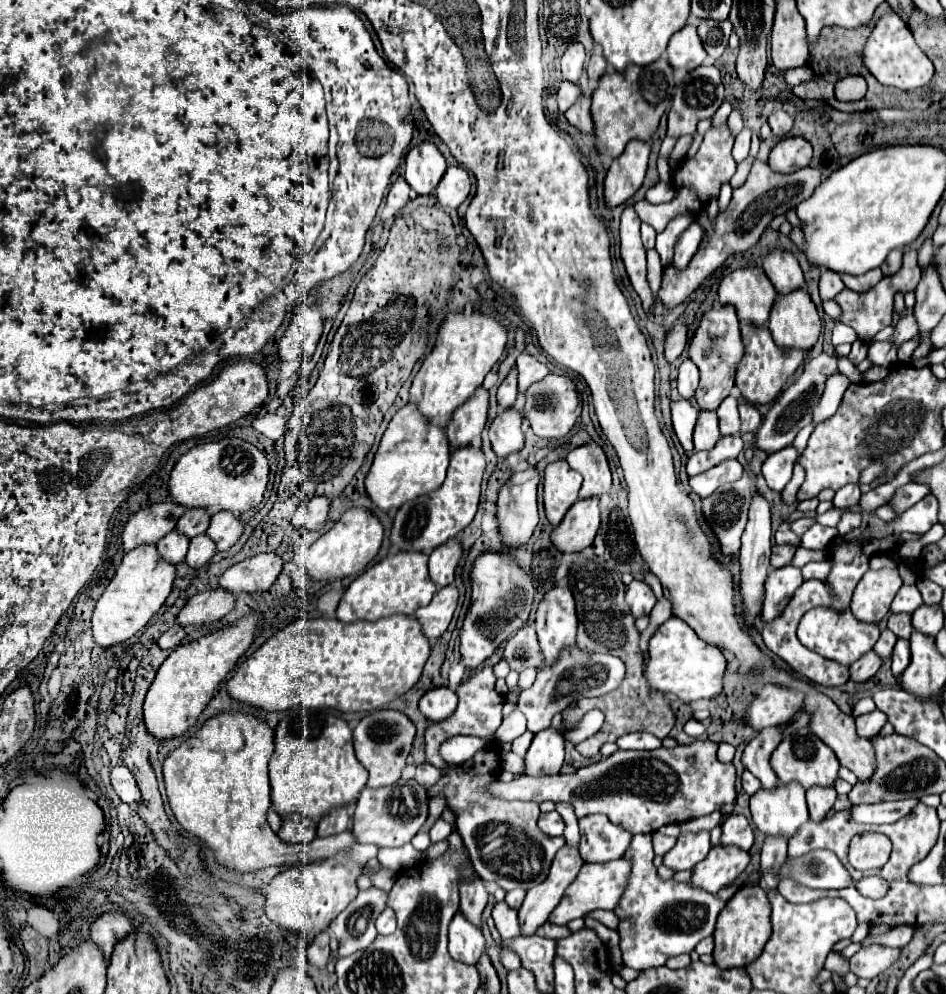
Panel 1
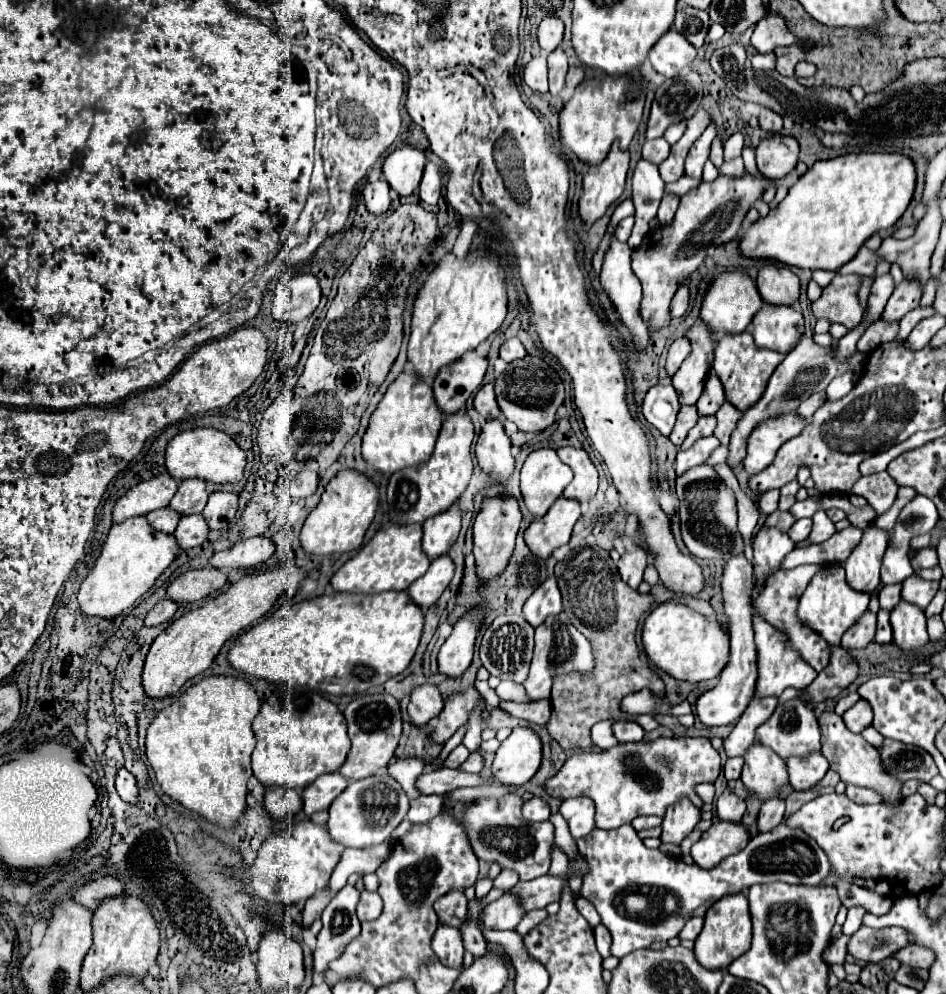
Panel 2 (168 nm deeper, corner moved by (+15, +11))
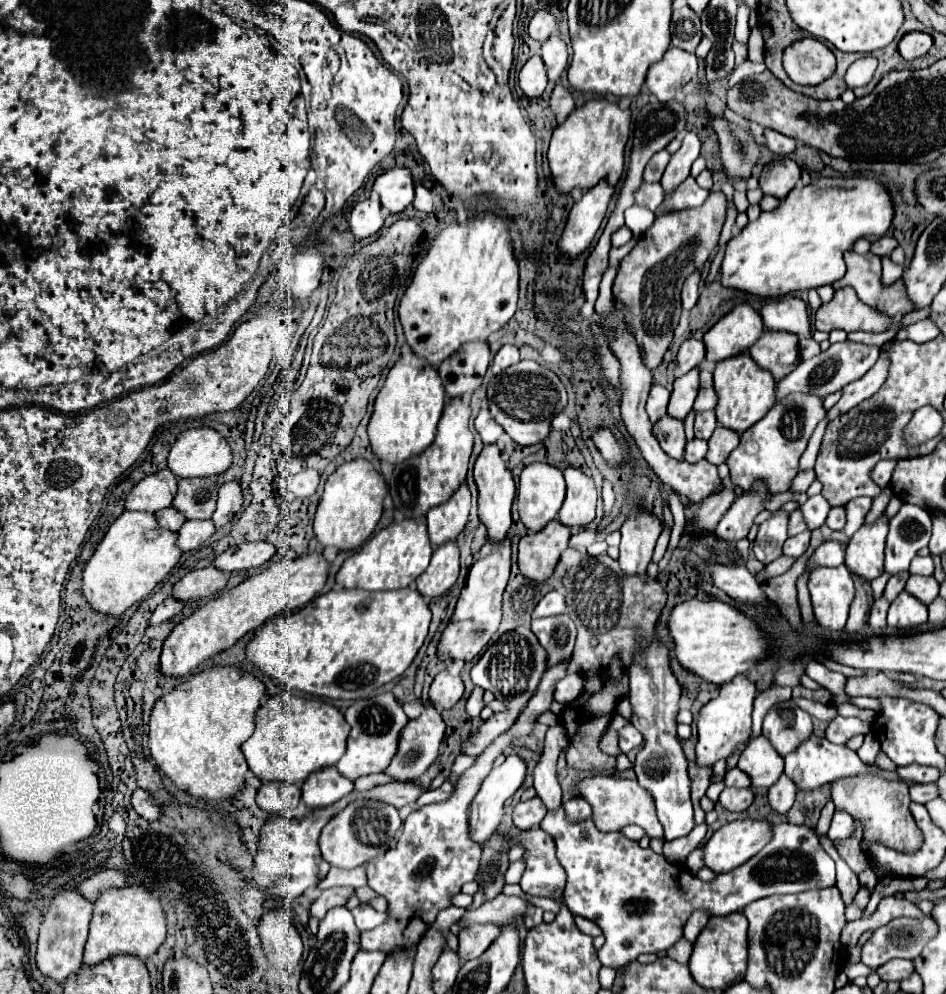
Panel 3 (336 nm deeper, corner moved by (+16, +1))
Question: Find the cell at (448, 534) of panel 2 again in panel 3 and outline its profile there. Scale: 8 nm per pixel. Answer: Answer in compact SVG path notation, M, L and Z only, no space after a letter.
M466 482L452 494L444 504L438 504L428 510L428 534L432 546L440 546L448 540L456 540L462 532L470 512L470 490Z

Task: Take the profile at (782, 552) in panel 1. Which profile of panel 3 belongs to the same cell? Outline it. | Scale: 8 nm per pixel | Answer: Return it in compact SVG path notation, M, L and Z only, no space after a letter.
M800 510L792 512L792 514L790 514L790 524L788 524L788 534L790 534L790 536L796 536L796 534L800 534L800 532L804 532L804 530L808 530L808 526L806 526L806 520L804 520L802 512L800 512Z

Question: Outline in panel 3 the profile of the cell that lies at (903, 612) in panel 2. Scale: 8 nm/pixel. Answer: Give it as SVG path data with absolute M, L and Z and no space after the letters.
M902 590L900 596L896 596L896 602L890 604L888 626L894 630L916 628L916 626L924 624L926 620L928 620L926 606L912 594L908 594L906 590Z

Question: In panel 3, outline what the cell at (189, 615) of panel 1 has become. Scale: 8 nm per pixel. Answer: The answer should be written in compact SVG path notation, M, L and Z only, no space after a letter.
M214 566L192 570L182 580L174 584L174 598L188 602L188 600L200 600L218 594L226 586L226 574Z

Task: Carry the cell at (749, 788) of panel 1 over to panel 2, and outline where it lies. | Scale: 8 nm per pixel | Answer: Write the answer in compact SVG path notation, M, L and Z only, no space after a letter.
M729 758L725 762L725 768L723 768L725 778L727 780L737 780L741 776L741 768L743 768L743 758Z

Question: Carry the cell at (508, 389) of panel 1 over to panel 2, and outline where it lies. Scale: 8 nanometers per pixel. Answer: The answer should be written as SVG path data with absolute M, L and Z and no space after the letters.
M487 384L483 386L477 394L475 394L475 410L481 414L483 420L491 420L491 418L499 418L501 410L497 406L497 400L495 400L495 388L493 384Z

